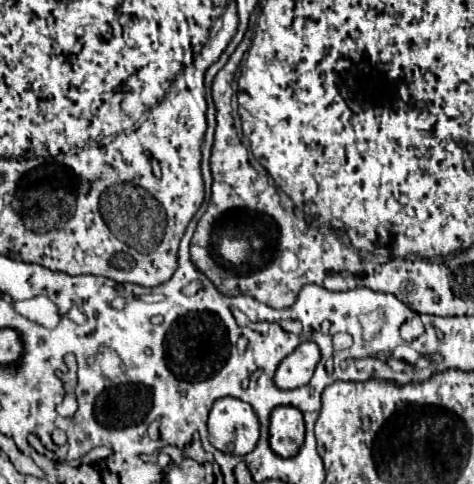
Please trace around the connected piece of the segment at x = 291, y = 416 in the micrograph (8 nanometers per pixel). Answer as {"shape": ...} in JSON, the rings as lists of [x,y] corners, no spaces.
{"shape":[[[278,406],[270,416],[270,448],[282,456],[290,458],[298,454],[304,444],[304,418],[294,406]]]}

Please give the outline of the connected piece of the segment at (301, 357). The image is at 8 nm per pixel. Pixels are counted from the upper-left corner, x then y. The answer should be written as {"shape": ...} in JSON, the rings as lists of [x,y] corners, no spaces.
{"shape":[[[302,342],[292,354],[288,354],[276,374],[274,374],[274,384],[280,390],[294,390],[310,382],[314,368],[320,360],[320,350],[314,342]]]}

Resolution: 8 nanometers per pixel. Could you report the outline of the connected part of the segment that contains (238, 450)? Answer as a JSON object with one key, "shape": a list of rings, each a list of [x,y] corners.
{"shape":[[[220,398],[210,410],[208,434],[214,448],[226,452],[228,444],[234,444],[234,454],[244,456],[258,442],[258,416],[250,404],[238,398]]]}

